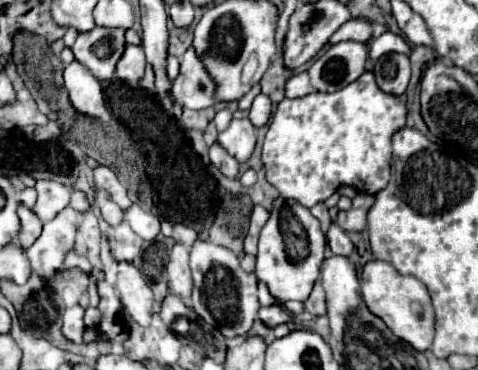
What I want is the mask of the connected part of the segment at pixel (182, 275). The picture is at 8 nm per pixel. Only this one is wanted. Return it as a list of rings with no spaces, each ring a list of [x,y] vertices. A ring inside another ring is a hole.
[[[177,242],[171,250],[171,258],[167,264],[167,278],[169,278],[169,288],[171,292],[189,298],[193,280],[189,272],[189,248],[183,242]]]

